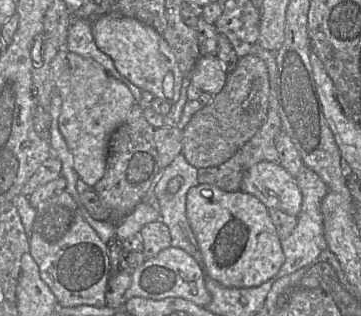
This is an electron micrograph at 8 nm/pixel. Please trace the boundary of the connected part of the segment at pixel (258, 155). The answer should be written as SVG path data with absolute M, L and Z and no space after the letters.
M256 43L251 47L249 54L260 58L267 67L270 94L266 119L256 134L247 143L245 143L230 159L215 167L198 169L199 184L211 184L226 192L241 191L241 184L245 173L255 164L262 161L278 161L278 153L275 147L275 138L279 133L284 132L279 114L279 104L276 100L277 66L275 53L263 49Z

